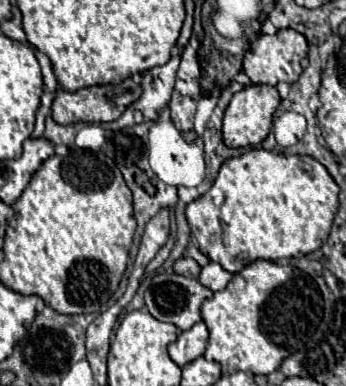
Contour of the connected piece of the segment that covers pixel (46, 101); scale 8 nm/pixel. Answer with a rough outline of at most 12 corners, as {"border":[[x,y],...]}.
{"border":[[46,90],[36,113],[32,138],[42,137],[55,92]]}

